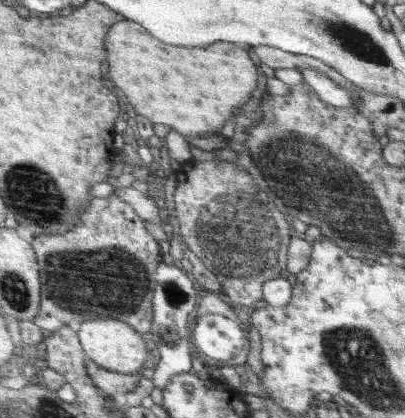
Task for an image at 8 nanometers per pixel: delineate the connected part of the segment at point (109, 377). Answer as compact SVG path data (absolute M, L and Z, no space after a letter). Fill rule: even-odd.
M92 360L88 361L86 368L88 368L89 377L92 378L98 389L110 397L134 391L138 387L138 382L144 379L141 372L142 368L134 373L124 375L123 373L116 373L115 371L100 367Z

